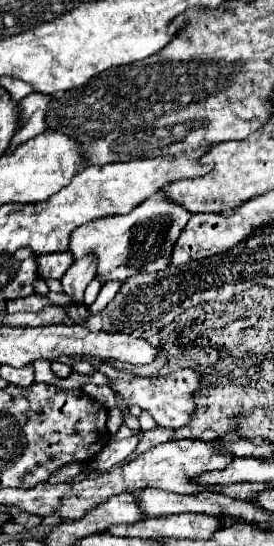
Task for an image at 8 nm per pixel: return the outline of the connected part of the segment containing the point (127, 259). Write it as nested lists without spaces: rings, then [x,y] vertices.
[[[163,192],[147,198],[143,204],[133,208],[129,214],[123,216],[103,216],[99,220],[87,222],[79,226],[69,240],[69,252],[75,260],[83,256],[91,256],[97,262],[95,276],[107,284],[113,280],[127,280],[139,272],[157,272],[167,268],[171,256],[171,244],[175,244],[175,236],[183,230],[183,224],[191,214],[185,208],[179,208],[171,200],[165,198]]]

